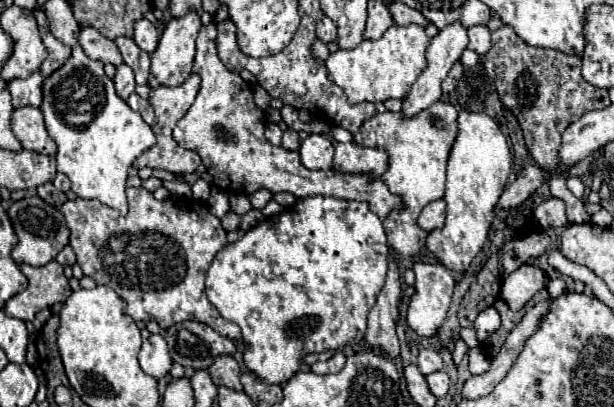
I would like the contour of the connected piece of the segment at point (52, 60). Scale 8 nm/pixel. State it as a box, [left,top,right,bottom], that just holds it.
[41,28,69,76]

